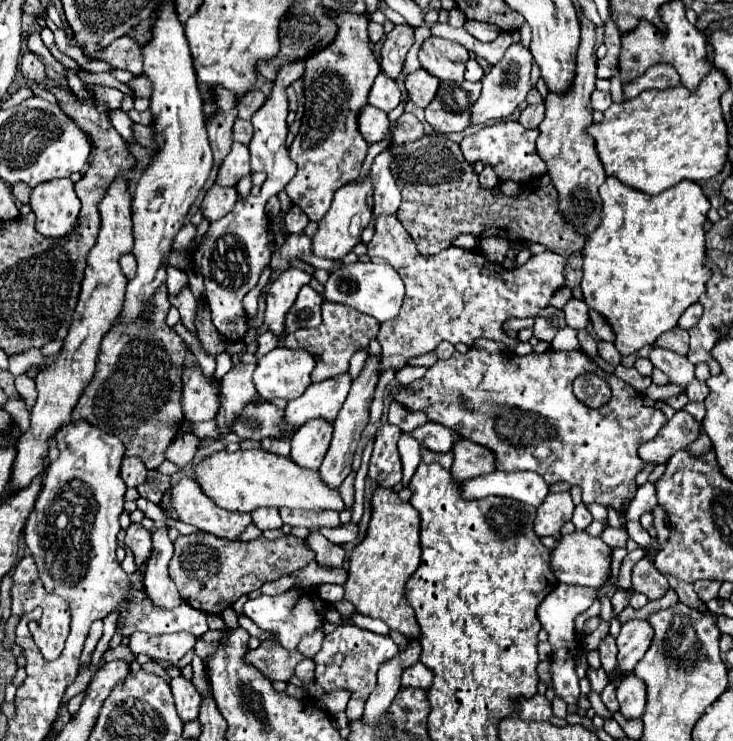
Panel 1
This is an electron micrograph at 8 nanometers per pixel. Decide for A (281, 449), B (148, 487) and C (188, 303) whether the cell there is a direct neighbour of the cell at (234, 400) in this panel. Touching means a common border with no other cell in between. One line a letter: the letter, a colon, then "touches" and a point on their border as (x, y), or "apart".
A: apart
B: apart
C: apart

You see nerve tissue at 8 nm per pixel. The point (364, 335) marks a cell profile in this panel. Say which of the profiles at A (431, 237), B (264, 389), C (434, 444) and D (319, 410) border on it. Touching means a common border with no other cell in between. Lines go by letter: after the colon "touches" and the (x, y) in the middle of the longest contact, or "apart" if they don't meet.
A: apart
B: touches (306, 352)
C: apart
D: touches (330, 377)

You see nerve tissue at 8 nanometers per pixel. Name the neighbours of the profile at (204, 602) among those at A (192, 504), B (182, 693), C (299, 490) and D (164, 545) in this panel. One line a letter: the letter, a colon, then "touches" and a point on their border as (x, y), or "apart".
A: touches (217, 536)
B: apart
C: apart
D: touches (170, 575)

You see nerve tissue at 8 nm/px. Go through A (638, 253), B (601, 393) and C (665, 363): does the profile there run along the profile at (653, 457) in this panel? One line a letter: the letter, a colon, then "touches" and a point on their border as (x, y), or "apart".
A: apart
B: apart
C: apart

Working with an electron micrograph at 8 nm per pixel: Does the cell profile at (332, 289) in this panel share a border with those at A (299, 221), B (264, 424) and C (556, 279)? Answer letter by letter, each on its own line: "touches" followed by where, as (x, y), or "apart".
A: apart
B: apart
C: touches (404, 290)

